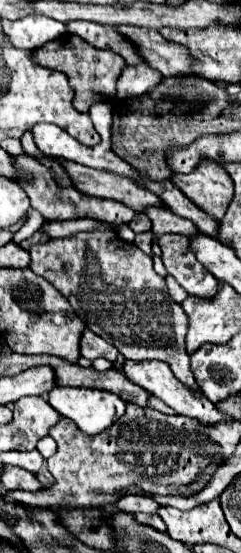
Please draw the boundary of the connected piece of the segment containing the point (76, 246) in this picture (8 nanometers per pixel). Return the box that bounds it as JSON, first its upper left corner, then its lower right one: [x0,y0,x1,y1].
[29,230,197,388]

